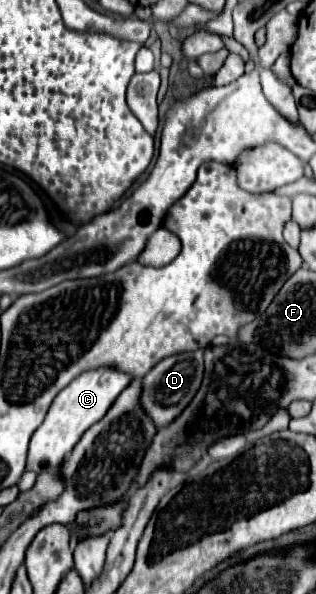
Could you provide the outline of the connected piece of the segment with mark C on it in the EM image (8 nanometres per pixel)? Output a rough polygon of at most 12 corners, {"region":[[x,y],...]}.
{"region":[[117,368],[79,374],[31,436],[27,470],[61,462],[131,384]]}

